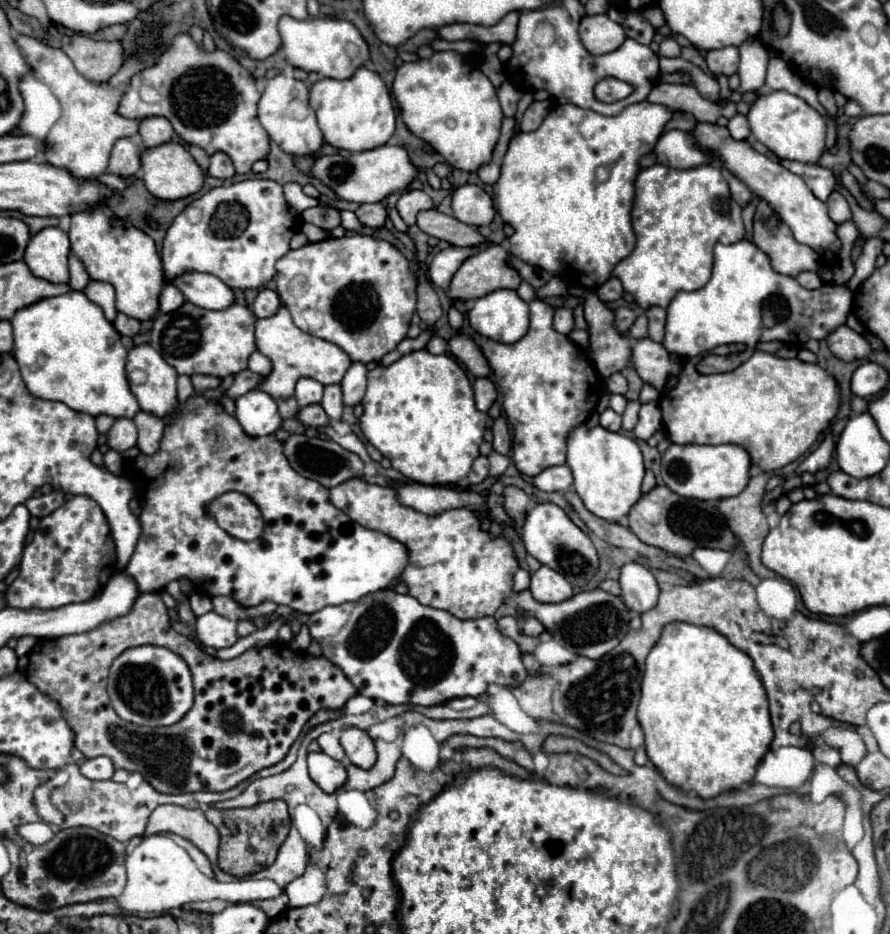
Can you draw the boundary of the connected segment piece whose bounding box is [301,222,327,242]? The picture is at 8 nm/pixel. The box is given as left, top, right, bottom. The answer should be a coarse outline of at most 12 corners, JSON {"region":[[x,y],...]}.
{"region":[[307,224],[301,226],[311,242],[319,242],[327,236],[327,232],[317,226]]}

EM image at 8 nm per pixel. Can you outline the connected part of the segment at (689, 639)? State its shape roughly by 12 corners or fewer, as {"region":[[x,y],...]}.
{"region":[[665,626],[637,718],[671,786],[751,782],[773,742],[751,658]]}

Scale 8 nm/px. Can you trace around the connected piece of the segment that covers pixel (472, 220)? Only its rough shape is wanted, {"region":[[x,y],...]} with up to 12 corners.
{"region":[[483,188],[453,192],[453,214],[463,224],[487,226],[495,210]]}

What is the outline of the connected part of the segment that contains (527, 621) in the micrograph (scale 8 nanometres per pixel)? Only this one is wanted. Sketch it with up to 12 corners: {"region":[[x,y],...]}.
{"region":[[519,612],[523,616],[523,634],[539,636],[545,630],[537,618]]}

